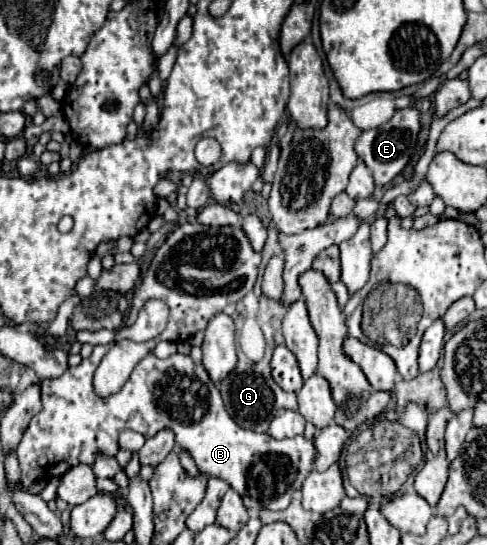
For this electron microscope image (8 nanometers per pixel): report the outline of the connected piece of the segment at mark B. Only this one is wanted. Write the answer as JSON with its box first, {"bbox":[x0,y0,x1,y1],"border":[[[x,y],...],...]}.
{"bbox":[17,345,315,511],"border":[[[97,345],[93,355],[89,359],[83,359],[81,365],[69,367],[57,379],[43,379],[41,381],[43,383],[41,385],[43,409],[41,409],[41,413],[37,413],[31,419],[31,423],[25,429],[23,439],[17,447],[17,457],[19,457],[19,465],[21,465],[21,479],[19,481],[21,481],[23,489],[29,489],[37,481],[43,481],[43,479],[47,481],[51,477],[59,477],[79,463],[93,465],[97,455],[115,457],[115,453],[119,451],[121,431],[131,429],[131,431],[141,433],[145,439],[151,439],[159,431],[169,429],[175,435],[175,445],[179,447],[179,451],[189,453],[201,473],[225,479],[241,495],[247,511],[261,511],[261,509],[283,511],[283,509],[287,509],[293,493],[301,489],[301,483],[305,481],[305,477],[309,475],[309,471],[313,467],[315,449],[313,449],[311,441],[307,441],[305,437],[277,441],[277,439],[269,437],[267,433],[255,433],[255,431],[241,429],[225,411],[219,389],[215,387],[215,383],[207,375],[205,367],[201,363],[195,363],[191,357],[185,357],[179,353],[171,355],[169,359],[157,359],[153,353],[149,353],[145,359],[141,359],[137,363],[131,377],[127,379],[125,387],[119,393],[115,393],[107,399],[99,399],[93,393],[91,379],[93,379],[93,373],[95,373],[101,357],[109,349],[111,349],[111,345]]]}

